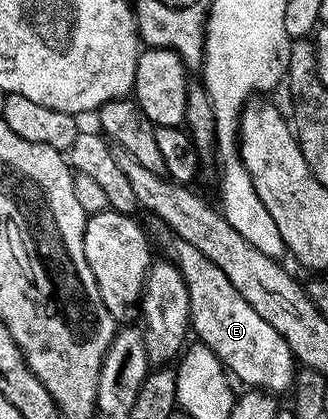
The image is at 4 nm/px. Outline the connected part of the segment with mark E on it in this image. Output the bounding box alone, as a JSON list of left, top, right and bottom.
[159,230,297,393]

